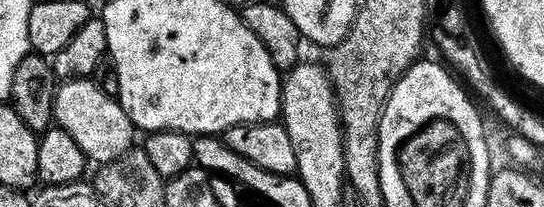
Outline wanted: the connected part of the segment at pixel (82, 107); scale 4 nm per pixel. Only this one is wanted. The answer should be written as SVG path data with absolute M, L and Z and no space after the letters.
M95 79L65 80L56 89L53 121L66 130L78 146L82 146L85 156L97 165L108 164L126 154L133 147L134 125L121 106L119 99L95 84Z

